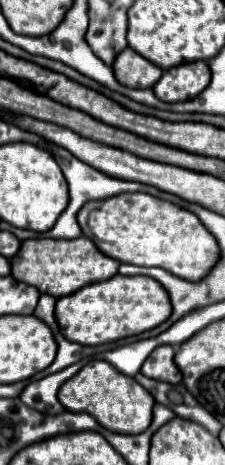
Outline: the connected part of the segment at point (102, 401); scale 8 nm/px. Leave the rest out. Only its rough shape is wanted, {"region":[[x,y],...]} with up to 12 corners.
{"region":[[104,360],[58,392],[70,412],[106,430],[140,434],[154,398]]}

